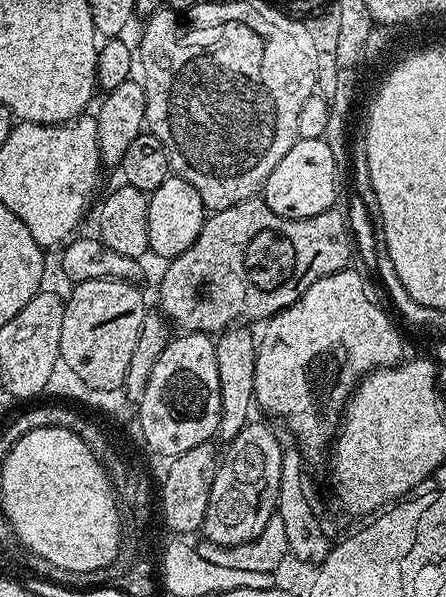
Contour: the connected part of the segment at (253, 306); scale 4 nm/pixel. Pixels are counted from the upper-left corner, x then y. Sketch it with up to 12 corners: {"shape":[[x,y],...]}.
{"shape":[[253,198],[167,261],[181,333],[271,320],[349,267],[334,207],[282,218]]}

